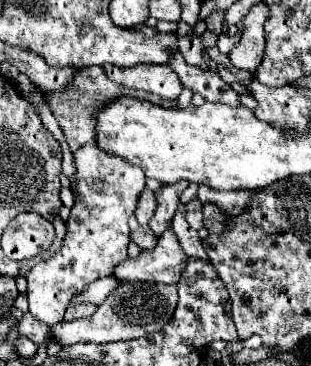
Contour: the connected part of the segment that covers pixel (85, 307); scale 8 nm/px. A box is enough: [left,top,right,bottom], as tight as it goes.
[65,303,97,321]

